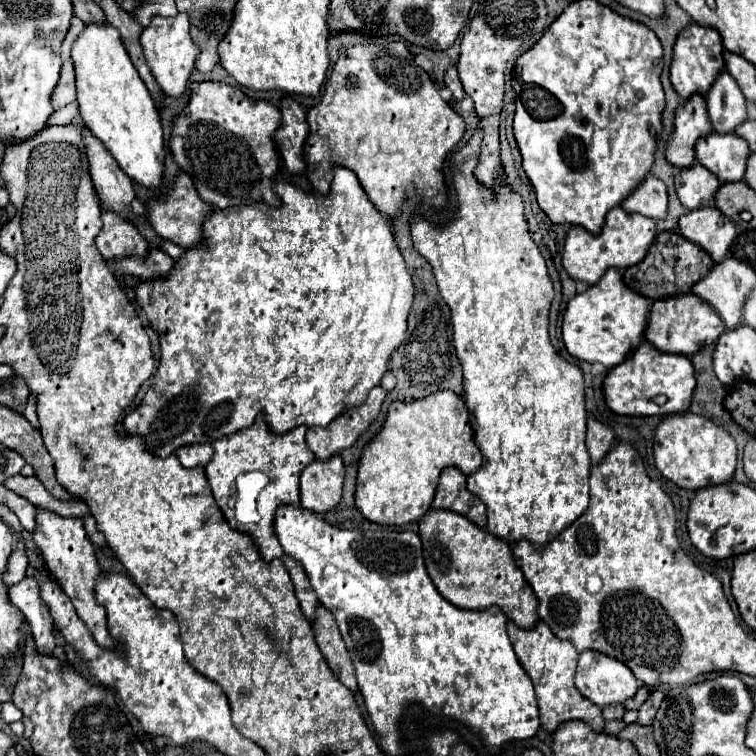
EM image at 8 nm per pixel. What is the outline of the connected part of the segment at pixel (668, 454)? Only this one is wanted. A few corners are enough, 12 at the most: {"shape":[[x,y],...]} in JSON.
{"shape":[[694,412],[664,416],[656,468],[684,490],[728,482],[736,442]]}

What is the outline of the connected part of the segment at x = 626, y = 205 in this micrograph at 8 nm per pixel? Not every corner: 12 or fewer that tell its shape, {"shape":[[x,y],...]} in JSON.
{"shape":[[648,174],[620,204],[660,220],[668,210],[664,182]]}

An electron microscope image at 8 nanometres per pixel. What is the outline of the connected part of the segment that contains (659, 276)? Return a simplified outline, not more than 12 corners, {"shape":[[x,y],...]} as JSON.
{"shape":[[660,232],[622,272],[646,298],[690,292],[714,264],[678,232]]}

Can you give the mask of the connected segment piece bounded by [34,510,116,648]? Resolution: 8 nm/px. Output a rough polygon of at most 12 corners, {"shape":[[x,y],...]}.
{"shape":[[40,510],[34,542],[96,644],[116,648],[80,518]]}

